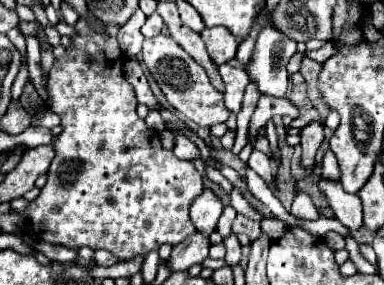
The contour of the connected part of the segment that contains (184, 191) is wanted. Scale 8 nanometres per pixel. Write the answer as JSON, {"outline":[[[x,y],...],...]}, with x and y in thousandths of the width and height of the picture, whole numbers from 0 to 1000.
{"outline":[[[203,67],[203,81],[198,81],[193,95],[198,95],[198,130],[188,130],[193,165],[177,172],[177,193],[172,193],[167,207],[146,207],[146,214],[141,214],[141,235],[130,242],[125,298],[120,298],[120,312],[125,312],[125,382],[161,418],[161,432],[156,432],[156,439],[161,439],[161,467],[156,467],[151,481],[141,481],[141,495],[135,495],[135,516],[141,516],[141,530],[146,530],[146,551],[141,551],[135,572],[130,572],[130,593],[125,593],[125,607],[120,607],[120,614],[125,614],[125,635],[120,635],[120,649],[104,663],[104,684],[99,684],[89,705],[78,705],[78,719],[68,726],[68,740],[52,747],[52,754],[78,782],[83,818],[89,818],[99,839],[120,846],[120,853],[161,860],[161,867],[198,874],[198,881],[203,881],[208,867],[234,867],[234,874],[245,874],[245,881],[271,874],[271,881],[286,881],[307,916],[339,916],[339,909],[349,909],[349,902],[359,902],[359,895],[380,895],[380,888],[391,888],[391,881],[411,881],[411,867],[427,860],[427,853],[438,853],[438,860],[464,860],[464,853],[479,846],[479,832],[495,832],[500,818],[510,818],[510,804],[505,804],[505,789],[500,789],[490,747],[495,747],[495,719],[505,712],[505,698],[531,670],[526,614],[505,593],[505,579],[500,579],[495,565],[474,565],[474,558],[464,558],[448,530],[432,530],[432,523],[422,516],[422,502],[417,502],[411,460],[385,453],[380,432],[375,432],[375,418],[359,411],[359,396],[354,396],[359,354],[354,354],[349,312],[344,312],[344,298],[328,284],[323,249],[318,249],[323,193],[318,193],[318,179],[313,179],[313,165],[307,165],[307,144],[297,137],[313,95],[307,95],[307,88],[292,88],[292,95],[281,88],[281,95],[276,95],[276,116],[286,123],[281,137],[271,137],[271,130],[255,123],[255,116],[245,116],[245,102],[240,102],[219,67]]]}

